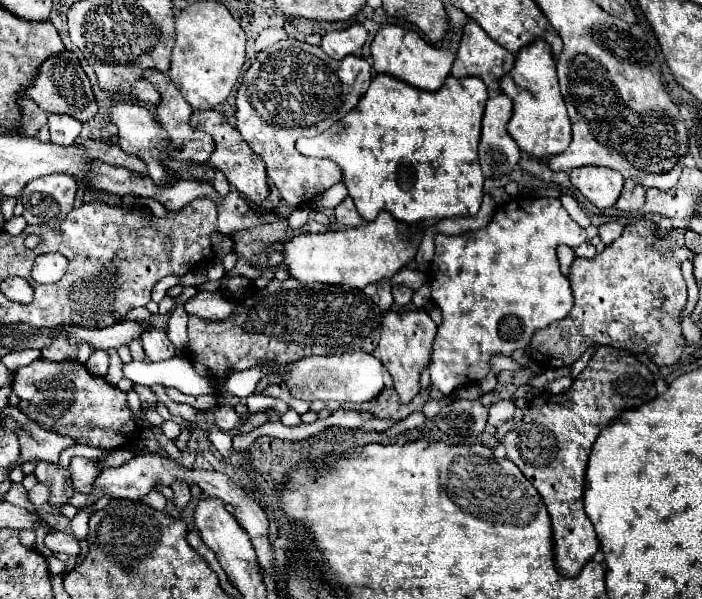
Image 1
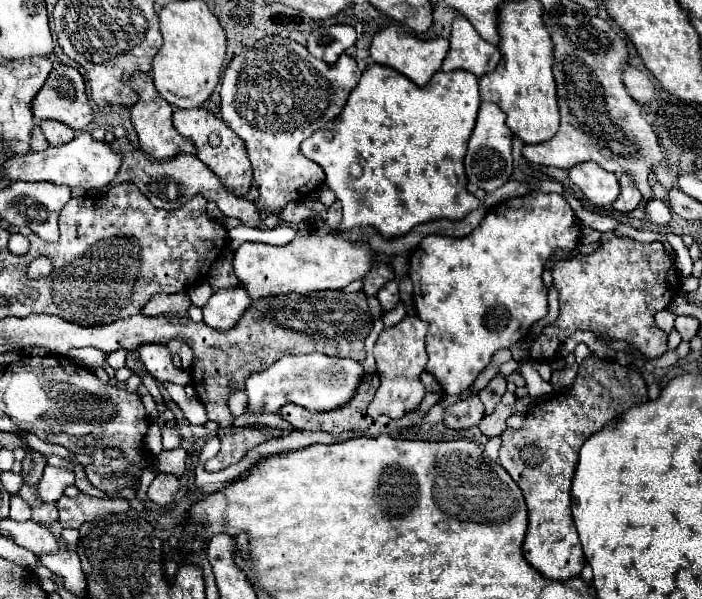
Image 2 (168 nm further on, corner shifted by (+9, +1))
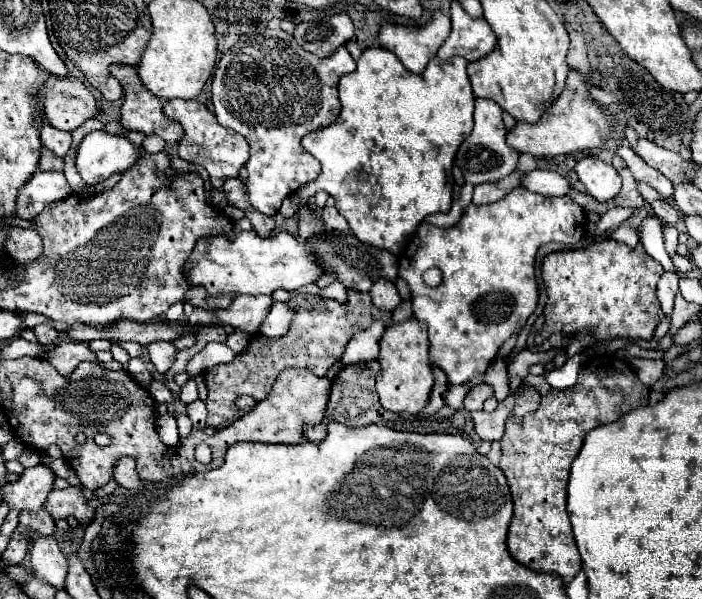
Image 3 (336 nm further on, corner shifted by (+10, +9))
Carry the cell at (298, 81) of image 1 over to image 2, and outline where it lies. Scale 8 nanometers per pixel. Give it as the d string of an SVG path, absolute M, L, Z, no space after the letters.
M275 34L267 36L263 42L247 42L241 50L235 52L221 80L221 114L223 122L231 130L235 130L235 134L245 142L253 166L253 178L259 188L257 208L261 212L273 214L275 210L283 210L289 202L297 202L305 196L311 196L313 190L323 184L323 168L307 160L301 154L299 144L309 138L315 130L323 128L329 120L339 116L361 75L357 62L347 54L343 54L335 64L327 64L311 56L307 48L297 44L295 40L281 38Z

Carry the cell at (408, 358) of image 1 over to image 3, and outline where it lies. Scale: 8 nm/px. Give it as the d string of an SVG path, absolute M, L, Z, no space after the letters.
M416 318L386 328L384 336L380 338L380 356L378 356L380 374L376 378L376 390L386 410L418 414L428 404L434 384L432 366L428 360L428 348L430 342L428 342L426 326Z

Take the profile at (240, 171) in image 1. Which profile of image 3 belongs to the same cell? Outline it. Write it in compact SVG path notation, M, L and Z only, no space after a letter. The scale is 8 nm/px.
M174 98L170 102L164 104L162 112L180 122L180 126L184 128L184 136L178 142L178 156L190 164L200 164L206 168L206 172L210 174L210 184L214 188L220 188L228 178L236 178L240 168L246 164L248 160L248 142L244 136L236 134L230 128L224 128L216 122L214 114L208 112L206 106L202 106L196 100L180 100Z

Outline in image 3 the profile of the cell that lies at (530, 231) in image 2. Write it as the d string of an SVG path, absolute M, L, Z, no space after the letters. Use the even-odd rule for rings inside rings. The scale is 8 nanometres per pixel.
M522 186L514 188L510 194L506 194L502 200L494 202L494 204L484 204L484 206L476 206L476 204L470 204L460 222L452 228L438 228L438 226L432 226L428 222L422 222L414 234L414 238L410 240L410 244L406 246L406 252L404 256L400 258L400 270L398 270L398 278L406 280L410 290L412 290L412 308L414 308L414 318L424 322L428 326L428 336L430 336L430 362L438 368L442 368L450 380L450 384L464 384L466 380L478 376L478 374L484 374L486 368L490 366L490 362L496 358L500 346L518 330L522 330L522 326L528 322L528 318L532 316L532 312L536 310L536 304L538 304L538 292L536 292L536 276L534 276L534 256L538 252L540 246L548 244L548 242L564 242L564 244L576 244L580 242L582 238L586 236L586 216L584 216L584 210L568 196L564 198L546 198L542 194L534 194ZM428 268L440 268L442 270L442 284L438 288L428 288L424 282L422 282L422 272L428 270Z

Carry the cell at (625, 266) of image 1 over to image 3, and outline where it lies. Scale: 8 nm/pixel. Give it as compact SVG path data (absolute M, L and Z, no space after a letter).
M610 238L592 242L582 250L548 254L542 262L542 278L548 296L544 306L546 322L536 336L536 342L542 344L542 340L556 332L568 336L594 332L598 342L612 338L650 340L654 328L664 318L656 298L656 284L662 274L664 268L646 256L642 246L630 248Z

